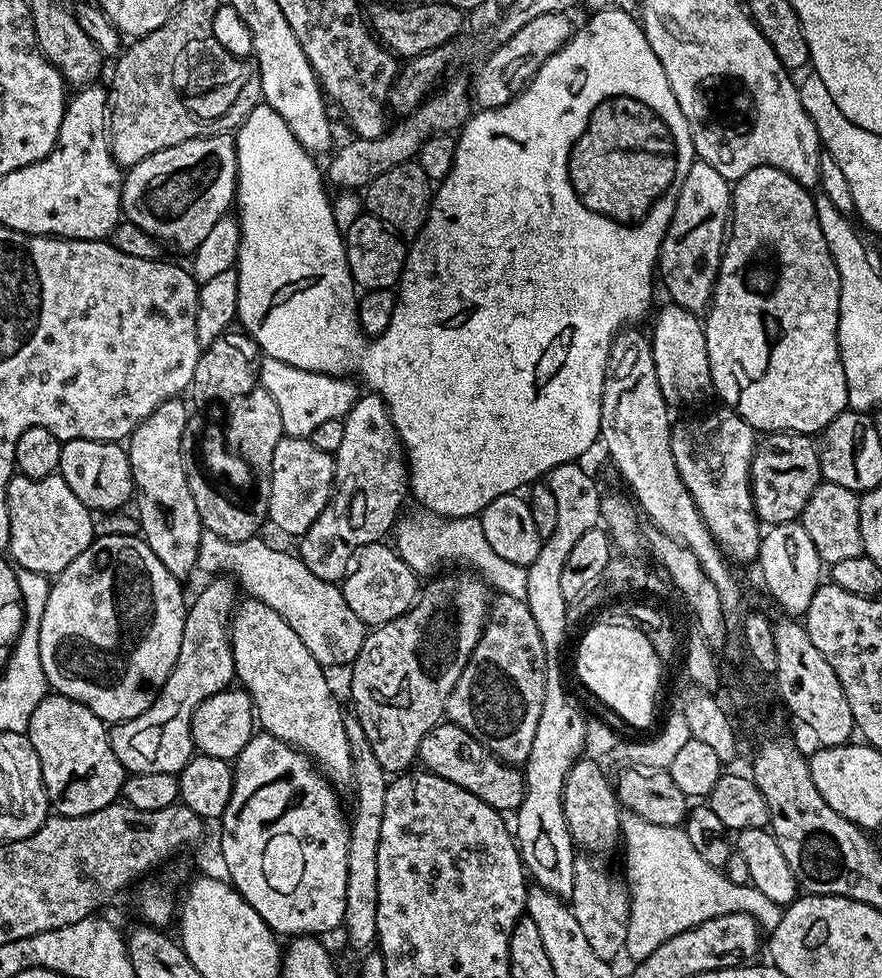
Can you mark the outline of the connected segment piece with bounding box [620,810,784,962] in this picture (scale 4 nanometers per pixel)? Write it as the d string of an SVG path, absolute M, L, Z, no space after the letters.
M627 810L620 813L620 834L622 848L628 851L628 877L626 883L630 889L630 922L626 930L626 942L624 952L633 956L633 961L645 960L662 942L706 922L710 918L722 918L724 914L750 914L756 919L757 924L765 933L770 934L778 926L782 918L784 908L781 905L770 902L762 890L758 890L752 883L738 885L730 882L721 869L710 866L685 834L683 827L671 828L670 826L658 826L654 822L646 822L638 814Z

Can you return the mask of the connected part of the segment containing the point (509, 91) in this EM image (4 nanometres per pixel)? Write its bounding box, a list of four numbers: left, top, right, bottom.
[470,12,574,110]

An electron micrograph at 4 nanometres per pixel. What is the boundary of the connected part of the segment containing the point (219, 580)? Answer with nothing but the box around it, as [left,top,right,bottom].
[108,575,238,774]

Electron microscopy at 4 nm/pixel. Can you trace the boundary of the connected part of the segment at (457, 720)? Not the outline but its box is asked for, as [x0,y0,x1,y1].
[444,595,548,766]

